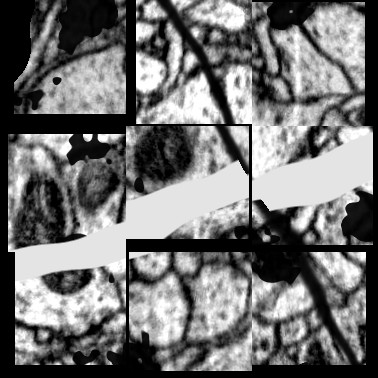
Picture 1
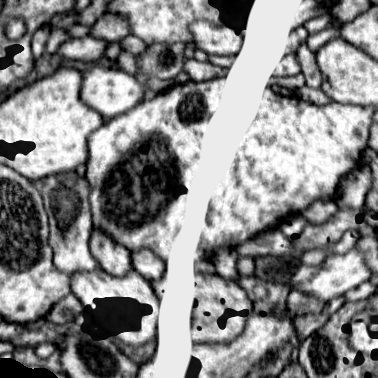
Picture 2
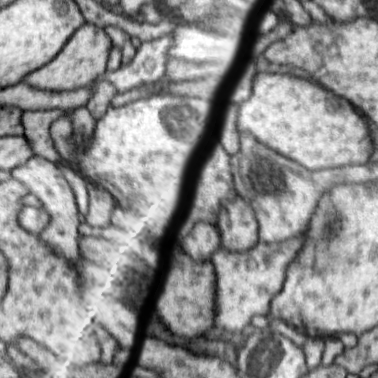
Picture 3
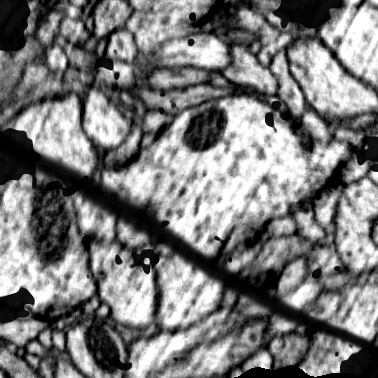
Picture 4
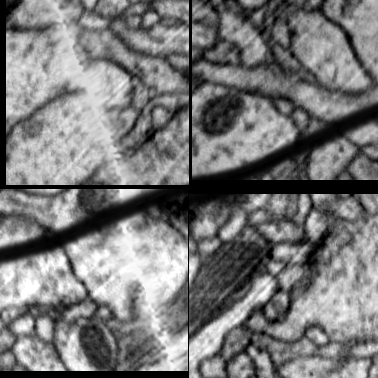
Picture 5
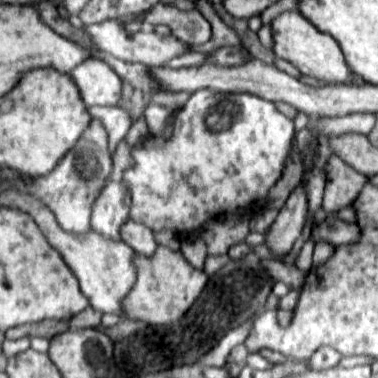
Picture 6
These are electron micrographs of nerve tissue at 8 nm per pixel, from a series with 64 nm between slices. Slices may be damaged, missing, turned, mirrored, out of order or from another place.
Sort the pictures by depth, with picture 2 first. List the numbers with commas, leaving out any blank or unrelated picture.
2, 1, 4, 3, 5, 6

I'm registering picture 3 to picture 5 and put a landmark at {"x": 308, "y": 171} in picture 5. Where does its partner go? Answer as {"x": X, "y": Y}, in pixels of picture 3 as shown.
{"x": 78, "y": 198}

